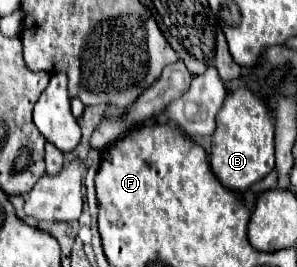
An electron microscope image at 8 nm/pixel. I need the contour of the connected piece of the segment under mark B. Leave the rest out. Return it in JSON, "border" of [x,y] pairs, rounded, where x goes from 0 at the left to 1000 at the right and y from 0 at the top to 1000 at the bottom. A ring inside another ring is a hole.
{"border":[[[835,330],[781,337],[727,427],[707,622],[768,712],[828,712],[923,629],[923,457],[896,390]]]}

